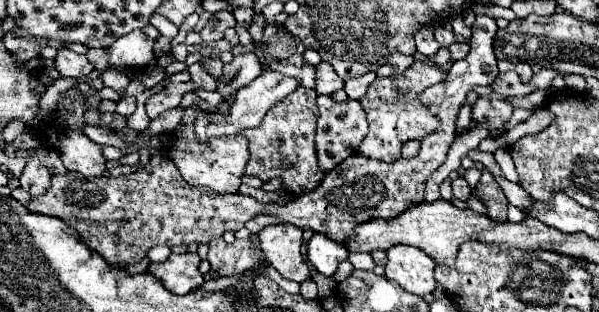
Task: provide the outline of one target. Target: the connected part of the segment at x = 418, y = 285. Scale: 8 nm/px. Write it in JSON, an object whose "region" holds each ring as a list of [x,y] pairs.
{"region":[[[399,244],[387,250],[385,278],[397,282],[411,294],[425,296],[435,290],[437,282],[433,278],[433,270],[435,260],[419,248]]]}

